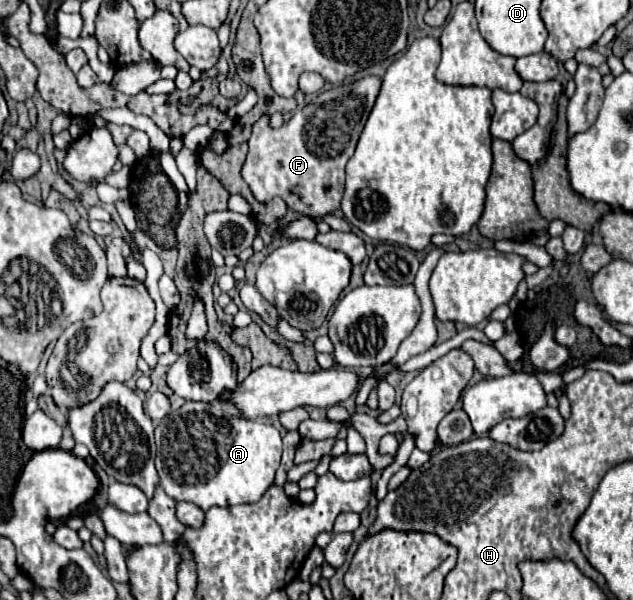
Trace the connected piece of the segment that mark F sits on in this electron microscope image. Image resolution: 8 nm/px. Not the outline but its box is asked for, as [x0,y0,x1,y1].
[241,76,381,218]

